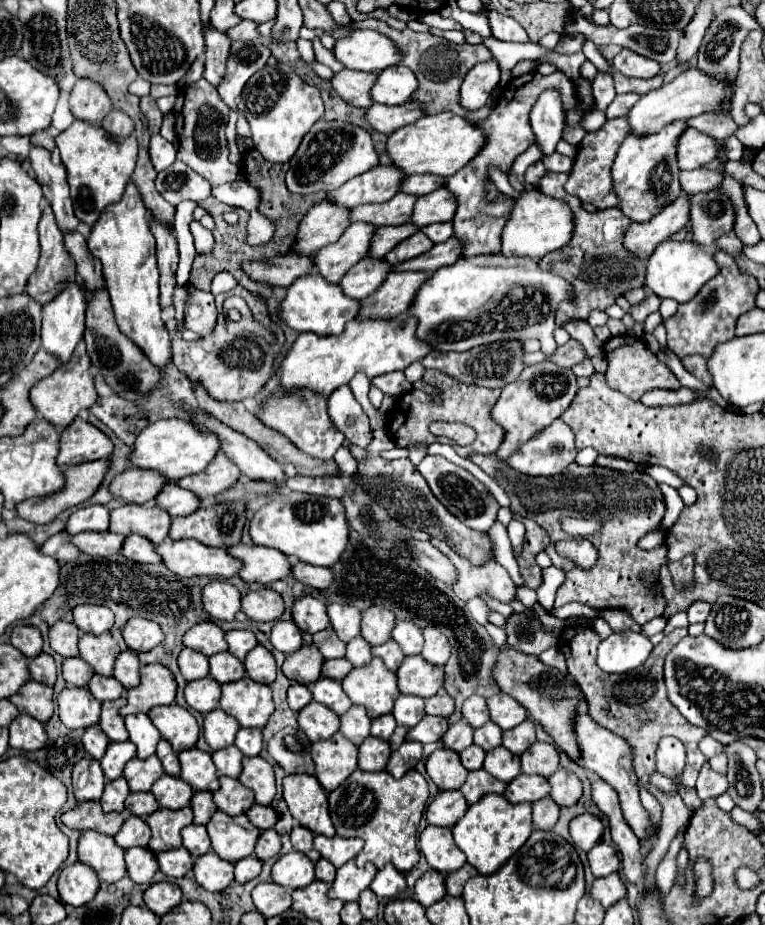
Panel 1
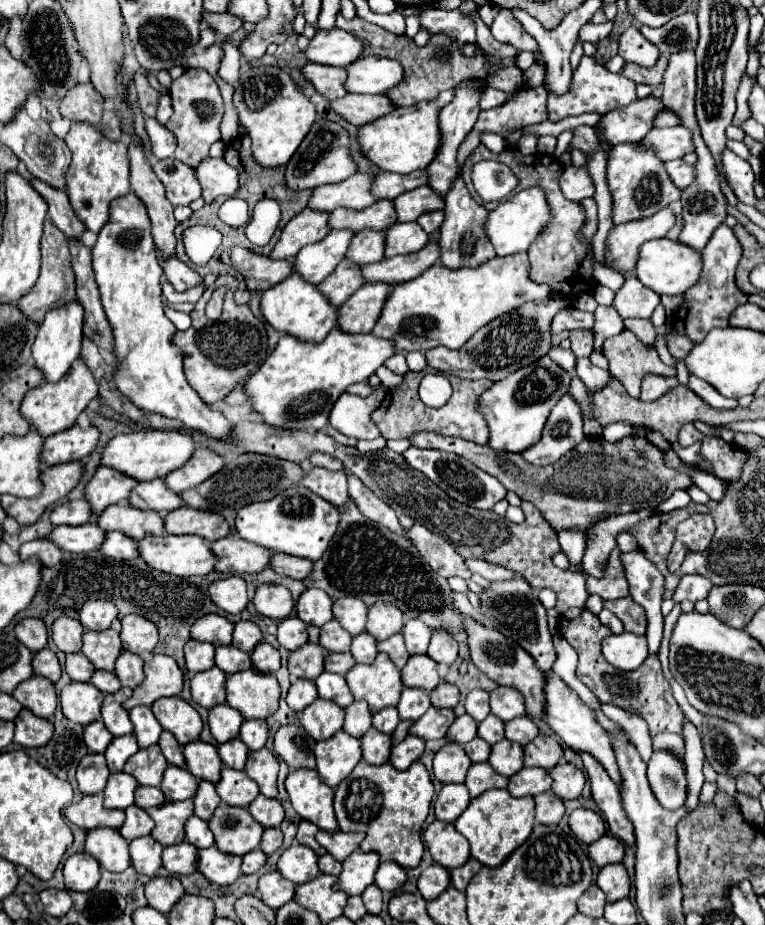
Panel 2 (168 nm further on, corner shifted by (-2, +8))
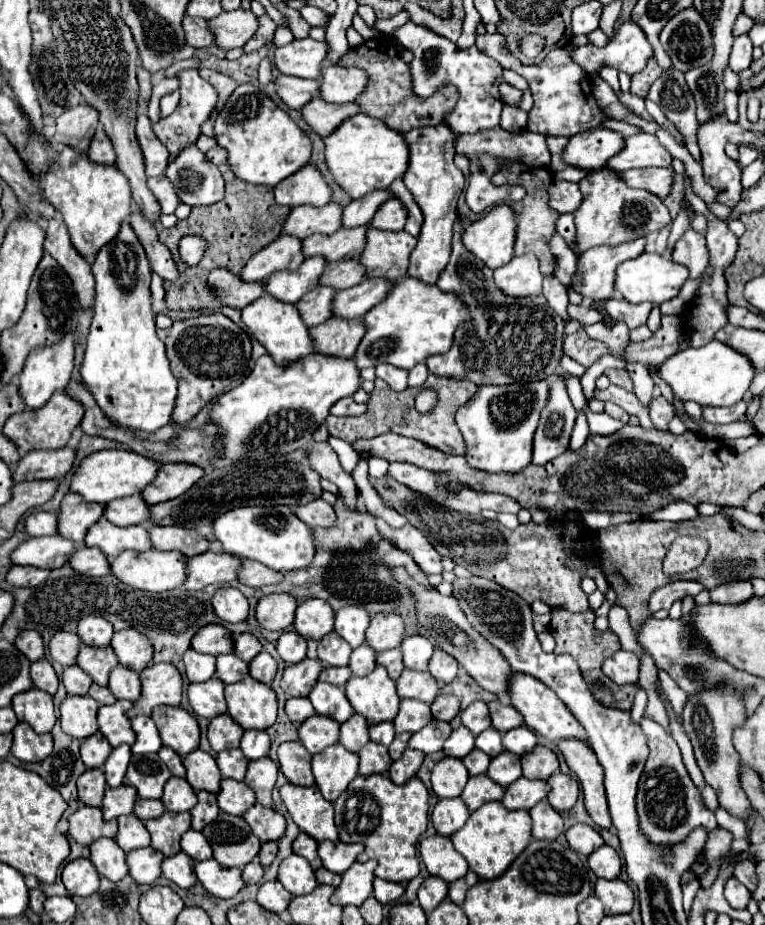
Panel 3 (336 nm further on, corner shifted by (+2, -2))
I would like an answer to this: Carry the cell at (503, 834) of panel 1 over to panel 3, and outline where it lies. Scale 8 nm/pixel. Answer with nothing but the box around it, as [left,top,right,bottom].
[452,802,532,880]

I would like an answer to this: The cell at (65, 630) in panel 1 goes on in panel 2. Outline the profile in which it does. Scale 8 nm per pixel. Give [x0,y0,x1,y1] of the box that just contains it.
[52,616,82,654]

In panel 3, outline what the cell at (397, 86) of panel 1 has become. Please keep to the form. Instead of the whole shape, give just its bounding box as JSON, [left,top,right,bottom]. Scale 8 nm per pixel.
[318,66,368,104]

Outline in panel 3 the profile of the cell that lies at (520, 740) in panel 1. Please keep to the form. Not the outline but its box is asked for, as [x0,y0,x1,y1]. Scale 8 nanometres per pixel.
[502,726,536,756]

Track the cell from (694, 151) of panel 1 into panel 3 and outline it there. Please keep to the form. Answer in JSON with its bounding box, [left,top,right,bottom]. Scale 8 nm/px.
[608,134,672,172]

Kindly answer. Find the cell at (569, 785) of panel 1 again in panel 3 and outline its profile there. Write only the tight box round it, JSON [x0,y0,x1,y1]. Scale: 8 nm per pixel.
[548,774,580,812]

